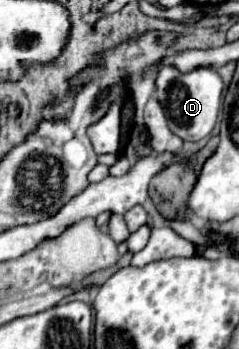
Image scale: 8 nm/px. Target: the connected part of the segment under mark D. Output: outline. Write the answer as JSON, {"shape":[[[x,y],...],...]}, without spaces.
{"shape":[[[159,69],[157,91],[169,129],[183,141],[201,141],[209,137],[221,111],[223,81],[215,69],[195,69],[195,73],[175,73],[175,69]]]}

